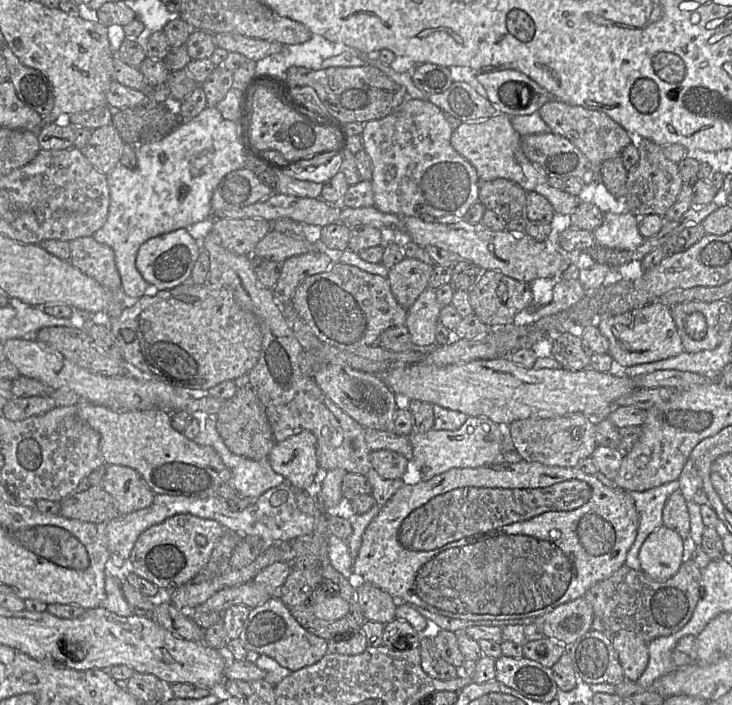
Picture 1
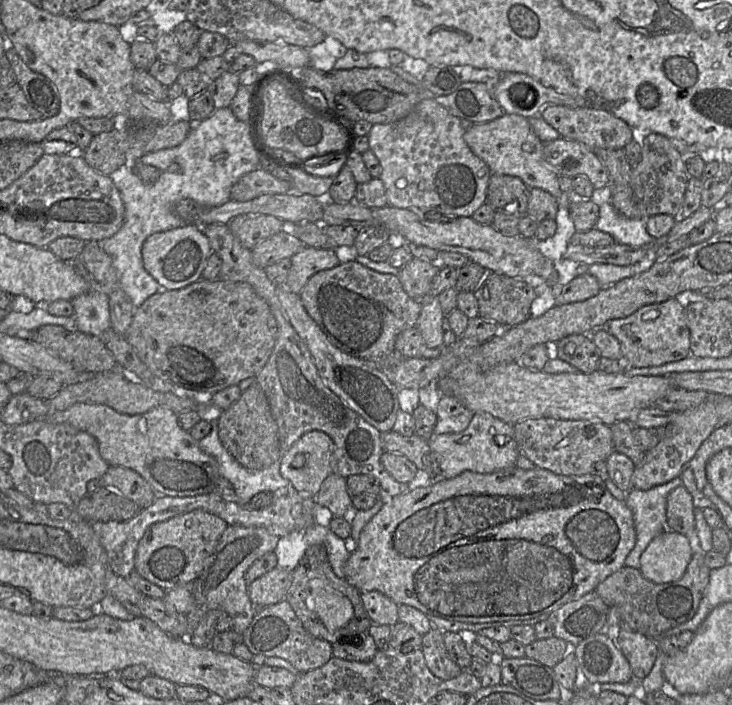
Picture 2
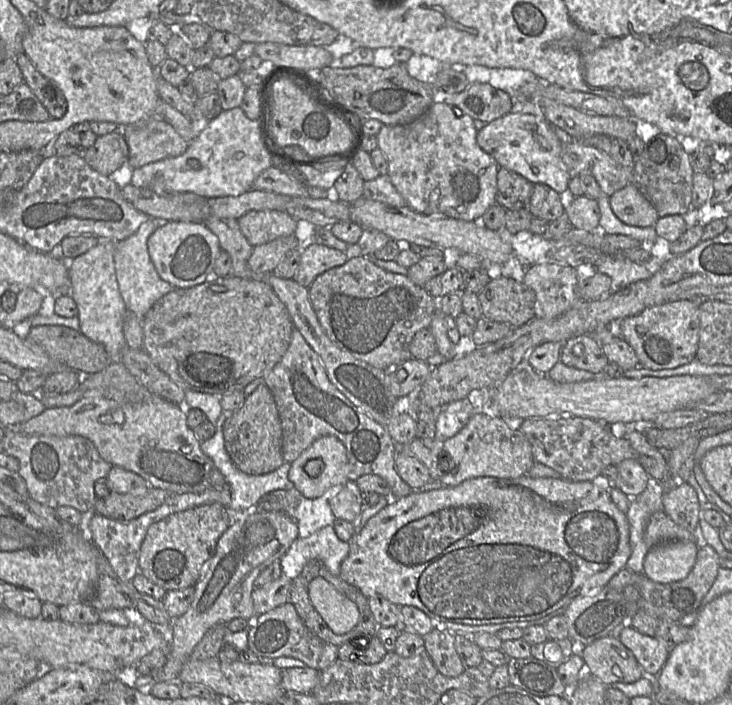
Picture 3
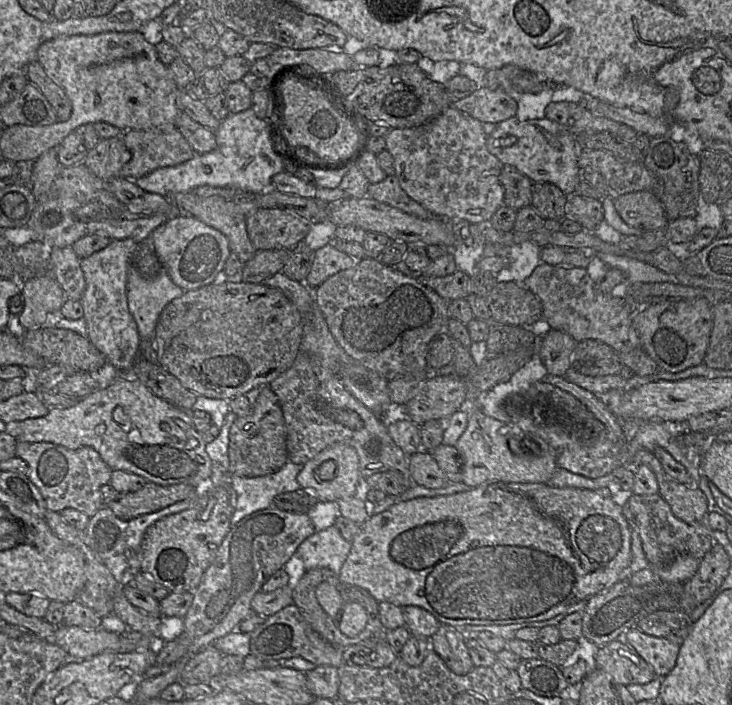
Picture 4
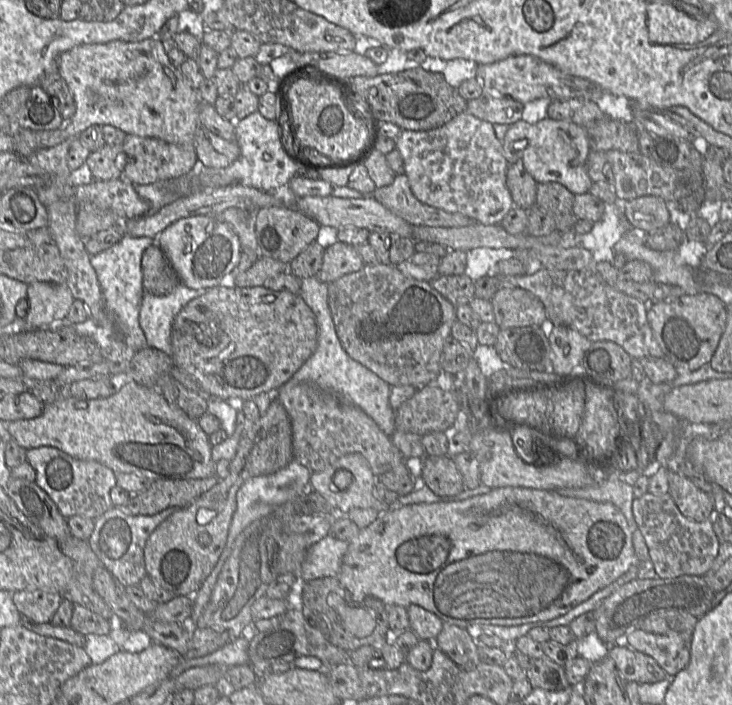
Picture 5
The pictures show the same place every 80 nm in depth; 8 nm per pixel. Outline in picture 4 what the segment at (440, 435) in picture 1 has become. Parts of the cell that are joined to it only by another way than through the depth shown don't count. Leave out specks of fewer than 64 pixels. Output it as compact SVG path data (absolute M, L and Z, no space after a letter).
M474 409L468 417L468 422L467 422L465 431L460 436L460 438L458 439L458 441L456 442L454 446L459 452L461 459L462 459L460 483L465 484L471 488L480 486L482 484L492 483L492 482L547 483L560 467L558 466L557 461L556 461L555 451L550 447L550 445L546 441L544 442L547 444L548 450L542 451L540 447L536 443L534 443L534 441L531 438L529 438L526 435L526 433L516 423L498 421L498 420L485 416L479 409Z

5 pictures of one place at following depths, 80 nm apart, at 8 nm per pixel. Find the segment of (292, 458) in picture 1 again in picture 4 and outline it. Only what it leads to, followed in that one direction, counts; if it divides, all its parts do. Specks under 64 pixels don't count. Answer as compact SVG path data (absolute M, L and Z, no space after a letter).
M334 444L324 449L306 462L297 475L300 489L311 491L319 501L335 503L345 498L354 497L360 478L358 454L354 448L345 444Z

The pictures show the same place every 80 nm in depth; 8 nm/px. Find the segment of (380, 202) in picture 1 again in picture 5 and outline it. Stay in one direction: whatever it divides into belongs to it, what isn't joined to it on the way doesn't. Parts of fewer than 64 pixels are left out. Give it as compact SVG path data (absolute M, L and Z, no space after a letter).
M463 112L435 129L403 130L396 139L396 149L402 156L405 175L408 177L413 194L427 205L447 212L461 213L484 225L500 225L504 216L514 207L511 193L506 185L509 163L504 156L503 144L497 138L493 124L490 122Z

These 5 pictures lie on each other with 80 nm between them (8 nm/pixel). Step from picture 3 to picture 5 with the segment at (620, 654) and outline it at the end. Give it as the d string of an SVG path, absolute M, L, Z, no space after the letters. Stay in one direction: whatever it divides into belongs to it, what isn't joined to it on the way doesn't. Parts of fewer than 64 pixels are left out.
M611 645L608 655L625 682L653 684L665 680L668 673L650 656L628 647Z

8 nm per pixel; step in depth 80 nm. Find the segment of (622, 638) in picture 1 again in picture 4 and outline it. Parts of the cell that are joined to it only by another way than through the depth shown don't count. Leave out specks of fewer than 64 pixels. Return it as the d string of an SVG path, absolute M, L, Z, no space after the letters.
M637 627L630 628L624 635L626 643L652 666L657 677L666 676L674 668L681 644L648 635Z

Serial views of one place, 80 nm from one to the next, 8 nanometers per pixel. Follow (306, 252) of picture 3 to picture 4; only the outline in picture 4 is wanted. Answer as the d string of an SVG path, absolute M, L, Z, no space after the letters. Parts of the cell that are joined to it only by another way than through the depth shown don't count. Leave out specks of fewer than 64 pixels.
M327 244L314 251L313 262L304 283L310 289L315 289L339 271L352 268L358 261Z

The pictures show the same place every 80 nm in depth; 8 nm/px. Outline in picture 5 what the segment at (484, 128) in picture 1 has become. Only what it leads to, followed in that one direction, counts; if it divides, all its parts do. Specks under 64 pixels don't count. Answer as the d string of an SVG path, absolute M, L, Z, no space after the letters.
M549 117L536 123L521 119L509 126L502 144L508 163L520 161L537 183L558 182L574 195L587 193L593 184L587 171L587 159L591 152L587 128Z

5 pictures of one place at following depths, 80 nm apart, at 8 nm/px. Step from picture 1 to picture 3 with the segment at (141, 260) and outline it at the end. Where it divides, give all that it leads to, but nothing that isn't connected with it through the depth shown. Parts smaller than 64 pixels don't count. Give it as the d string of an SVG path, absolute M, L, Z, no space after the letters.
M167 221L148 238L148 253L158 275L175 288L189 288L205 282L213 275L214 263L221 252L218 238L203 223Z

